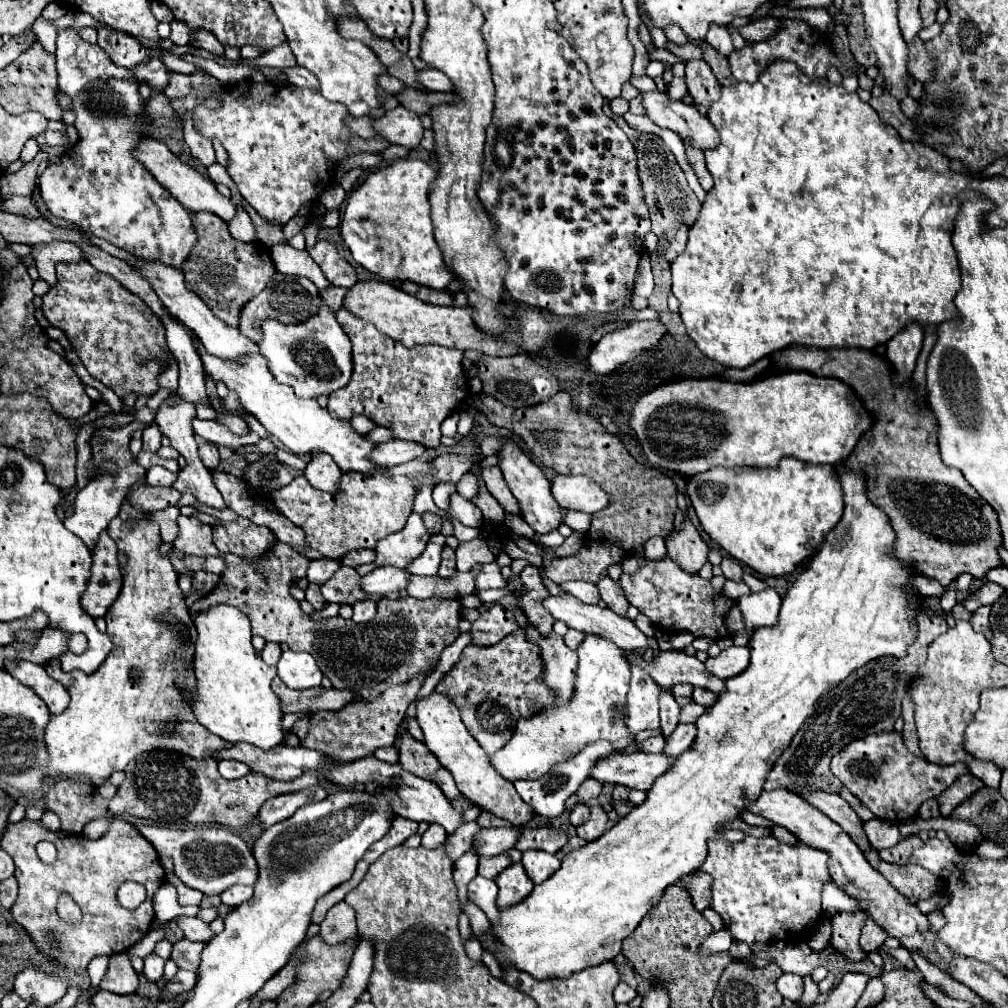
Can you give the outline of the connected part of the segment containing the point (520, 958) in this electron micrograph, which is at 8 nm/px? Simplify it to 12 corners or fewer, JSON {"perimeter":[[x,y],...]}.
{"perimeter":[[866,474],[694,744],[500,910],[544,980],[614,960],[924,596]]}

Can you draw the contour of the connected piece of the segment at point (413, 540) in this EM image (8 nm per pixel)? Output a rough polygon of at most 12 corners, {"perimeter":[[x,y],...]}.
{"perimeter":[[412,512],[404,530],[376,544],[376,566],[406,568],[430,532]]}

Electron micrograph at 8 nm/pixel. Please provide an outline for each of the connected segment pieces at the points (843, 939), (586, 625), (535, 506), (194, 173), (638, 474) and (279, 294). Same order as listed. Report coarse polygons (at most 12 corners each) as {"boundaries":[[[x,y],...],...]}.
{"boundaries":[[[864,912],[832,918],[832,948],[850,962],[866,960],[858,938]],[[572,594],[544,598],[544,608],[584,634],[610,638],[626,652],[648,652],[634,622]],[[510,438],[500,470],[536,536],[562,524],[550,482]],[[154,138],[134,156],[188,212],[230,222],[236,206]],[[570,392],[522,410],[472,404],[558,474],[614,496],[576,558],[546,576],[594,584],[672,532],[674,482],[636,462]],[[276,272],[244,304],[238,328],[260,340],[260,320],[306,320],[320,306],[312,280]]]}

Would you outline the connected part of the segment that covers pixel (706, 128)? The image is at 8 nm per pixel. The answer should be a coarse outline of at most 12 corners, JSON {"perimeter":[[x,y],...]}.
{"perimeter":[[658,90],[640,94],[646,116],[700,150],[720,144],[694,106]]}

